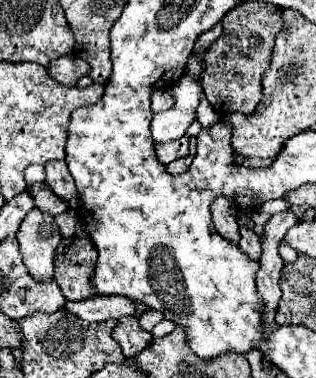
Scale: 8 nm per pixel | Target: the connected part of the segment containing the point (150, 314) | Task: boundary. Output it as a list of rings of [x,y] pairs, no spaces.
[[[146,310],[146,314],[140,316],[140,326],[144,326],[144,330],[152,330],[158,322],[162,322],[162,312],[154,312],[154,310]]]

